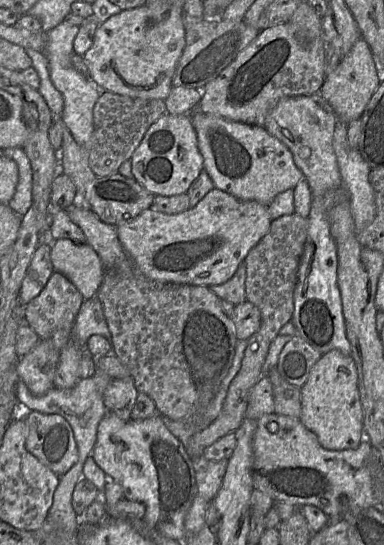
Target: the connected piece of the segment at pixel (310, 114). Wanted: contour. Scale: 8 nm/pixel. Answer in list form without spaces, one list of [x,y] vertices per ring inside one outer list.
[[[320,93],[283,98],[266,118],[264,128],[290,149],[295,164],[311,188],[312,196],[344,192],[333,148],[333,135],[338,120],[332,106]]]

